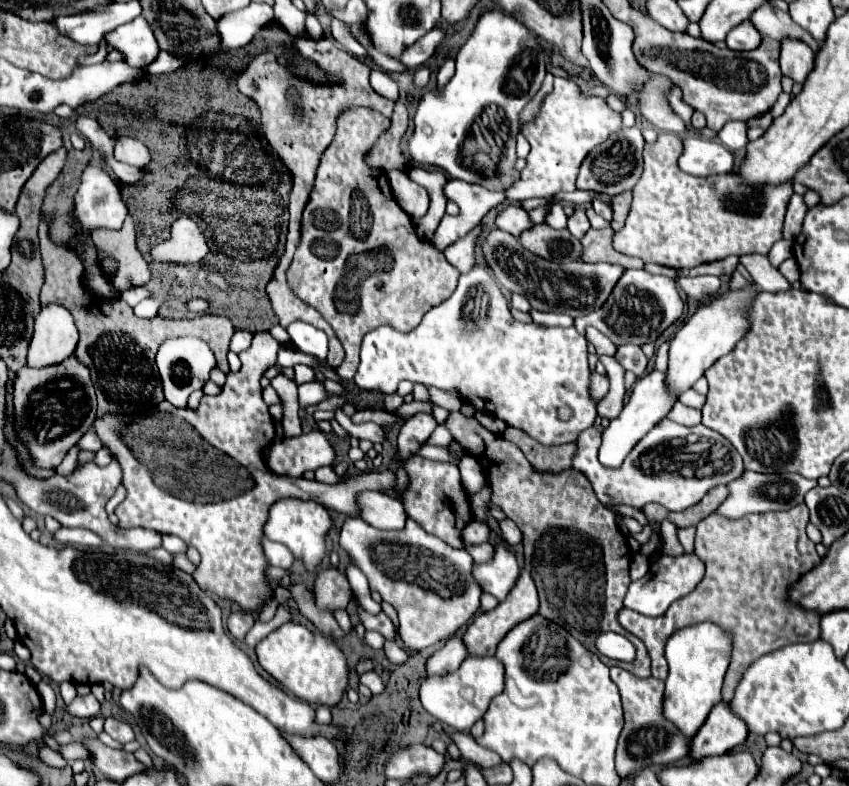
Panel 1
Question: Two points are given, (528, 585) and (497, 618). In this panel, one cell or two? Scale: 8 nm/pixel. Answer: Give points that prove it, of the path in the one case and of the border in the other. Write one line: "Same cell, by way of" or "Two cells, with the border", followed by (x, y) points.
Same cell, by way of (516, 602)

